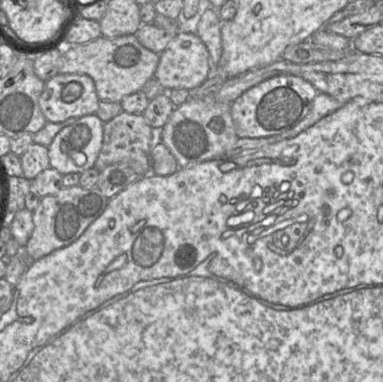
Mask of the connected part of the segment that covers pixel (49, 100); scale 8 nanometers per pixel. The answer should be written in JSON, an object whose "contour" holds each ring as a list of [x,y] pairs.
{"contour":[[[58,74],[45,82],[39,107],[49,123],[95,114],[99,98],[87,75]]]}

